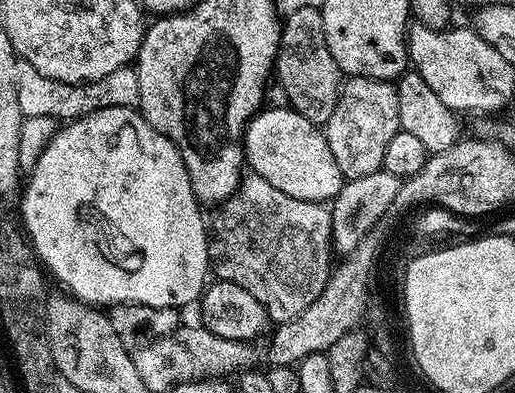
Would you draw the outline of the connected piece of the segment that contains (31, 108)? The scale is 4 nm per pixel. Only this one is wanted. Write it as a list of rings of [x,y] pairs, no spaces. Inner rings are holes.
[[[19,60],[16,71],[16,99],[20,99],[20,111],[23,118],[46,115],[53,117],[59,123],[69,123],[92,111],[100,111],[104,107],[135,108],[140,99],[140,79],[137,68],[127,67],[112,71],[112,75],[104,75],[104,79],[73,85],[56,79],[48,79],[48,75],[40,75],[36,67]]]

